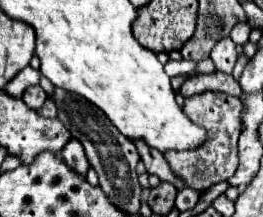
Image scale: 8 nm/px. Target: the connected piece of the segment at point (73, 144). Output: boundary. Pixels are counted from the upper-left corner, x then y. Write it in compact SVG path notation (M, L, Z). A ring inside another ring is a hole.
M70 140L70 144L62 150L62 156L60 156L68 168L72 168L74 172L78 172L80 176L86 176L88 172L88 160L86 160L86 154L84 154L84 148L78 140Z

